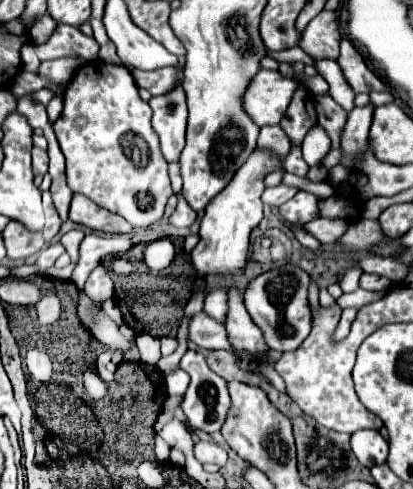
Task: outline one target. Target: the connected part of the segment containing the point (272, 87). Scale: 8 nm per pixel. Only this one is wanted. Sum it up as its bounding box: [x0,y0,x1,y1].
[244,69,296,127]

